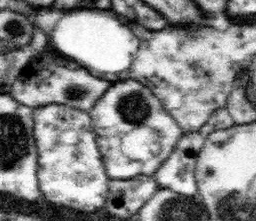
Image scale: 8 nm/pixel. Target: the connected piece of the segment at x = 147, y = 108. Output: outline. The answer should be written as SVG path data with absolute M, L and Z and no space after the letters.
M120 81L89 111L106 173L111 180L153 176L178 143L183 133L177 121L162 107L161 101L138 81Z

